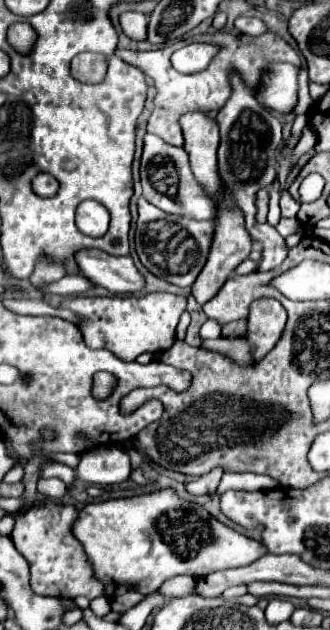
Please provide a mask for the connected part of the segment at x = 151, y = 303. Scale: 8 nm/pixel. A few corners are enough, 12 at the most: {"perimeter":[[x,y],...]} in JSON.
{"perimeter":[[175,294],[73,298],[89,348],[133,362],[165,352],[185,312]]}

